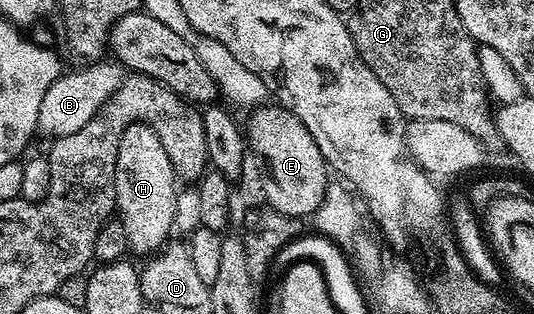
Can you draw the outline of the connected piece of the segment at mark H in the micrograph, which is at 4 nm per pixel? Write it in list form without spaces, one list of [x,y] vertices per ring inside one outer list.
[[[147,124],[127,126],[123,138],[119,138],[115,158],[115,212],[127,236],[130,253],[156,253],[170,239],[178,191],[171,158],[167,158],[167,150],[163,150],[155,130]]]

